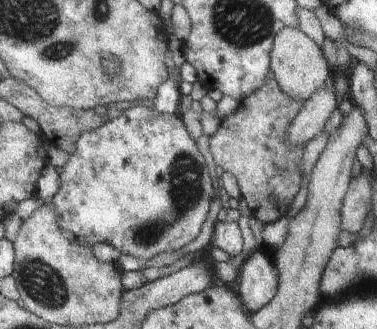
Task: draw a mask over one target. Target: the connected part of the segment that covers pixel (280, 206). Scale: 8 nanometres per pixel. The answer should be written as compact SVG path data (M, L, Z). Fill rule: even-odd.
M269 70L261 87L244 97L233 113L220 120L216 134L208 139L214 164L234 176L252 216L264 224L284 217L300 188L302 175L298 163L302 149L292 148L285 142L285 128L302 108L302 103L284 96Z

